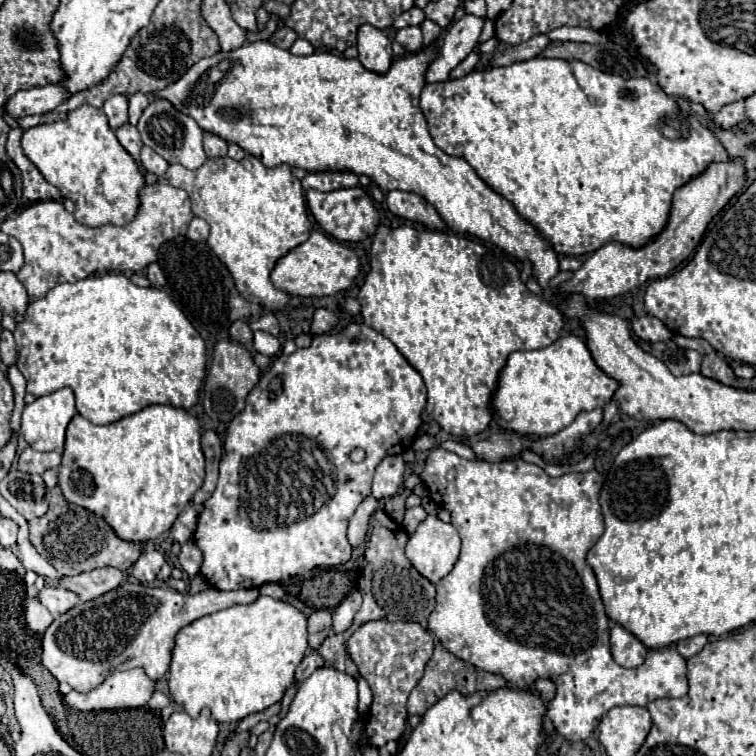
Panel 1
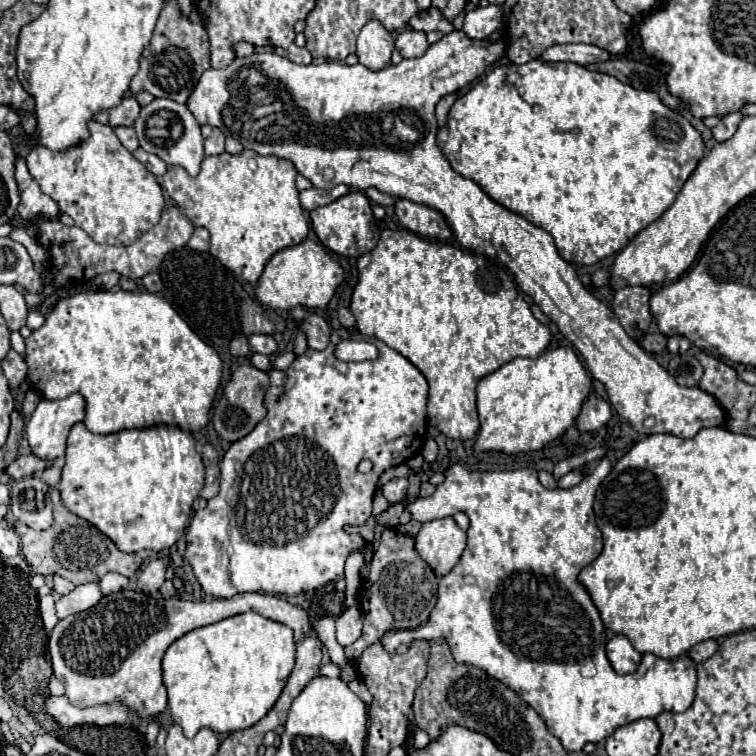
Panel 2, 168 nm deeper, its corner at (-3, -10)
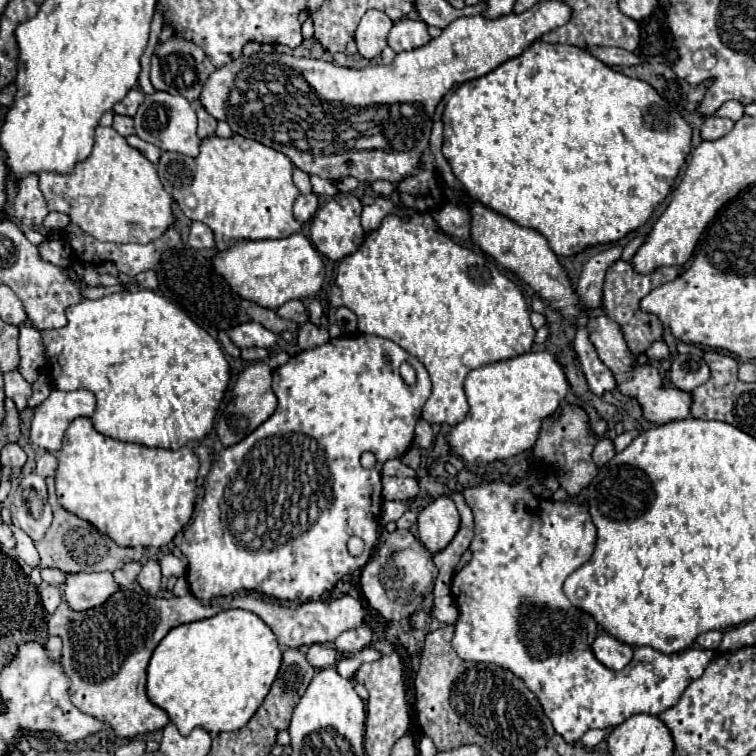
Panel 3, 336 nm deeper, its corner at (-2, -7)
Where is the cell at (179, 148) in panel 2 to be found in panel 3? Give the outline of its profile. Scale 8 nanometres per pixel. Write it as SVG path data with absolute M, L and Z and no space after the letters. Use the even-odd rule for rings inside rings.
M155 91L153 95L147 95L145 101L139 105L133 121L135 121L135 135L147 143L157 145L161 151L177 151L187 157L199 155L201 141L197 137L197 115L185 97Z

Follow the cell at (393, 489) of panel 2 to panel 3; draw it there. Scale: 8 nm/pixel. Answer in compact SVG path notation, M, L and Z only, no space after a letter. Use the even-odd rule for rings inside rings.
M383 477L383 499L385 501L411 501L419 495L417 479Z

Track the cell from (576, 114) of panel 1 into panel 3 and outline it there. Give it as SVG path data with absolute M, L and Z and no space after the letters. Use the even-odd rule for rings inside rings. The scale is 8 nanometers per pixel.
M535 41L525 53L519 57L513 57L493 69L491 73L467 81L457 87L455 93L451 93L445 113L443 113L443 155L451 165L453 175L459 179L459 183L465 187L469 195L473 195L483 205L491 207L493 211L517 221L523 227L531 227L547 237L549 247L557 255L577 255L585 251L587 247L603 245L603 243L617 243L623 237L627 237L631 231L637 231L647 223L647 219L653 215L653 211L665 201L669 195L675 177L679 175L679 169L685 163L685 157L691 151L691 127L689 123L677 115L671 105L657 95L657 91L647 85L645 81L631 79L623 73L613 71L611 67L597 61L593 55L585 53L585 49L573 47L573 45L561 45L561 43L543 43Z

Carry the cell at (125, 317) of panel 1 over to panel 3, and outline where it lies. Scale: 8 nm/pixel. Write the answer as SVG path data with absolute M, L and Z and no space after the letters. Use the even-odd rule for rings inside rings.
M145 289L133 293L119 291L95 301L83 299L77 305L71 305L67 309L67 325L61 329L43 329L41 343L47 355L45 371L51 373L49 377L55 389L39 407L35 407L31 443L45 451L59 451L69 423L77 417L91 415L93 427L107 437L147 447L179 449L187 445L187 441L199 441L211 431L217 407L229 383L229 363L219 349L219 343L173 303ZM53 357L57 357L57 365L51 365ZM93 395L97 397L97 409Z

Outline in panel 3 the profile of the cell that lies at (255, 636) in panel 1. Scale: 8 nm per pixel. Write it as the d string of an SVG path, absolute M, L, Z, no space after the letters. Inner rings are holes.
M227 609L209 619L171 629L153 651L147 695L167 711L181 735L195 727L211 735L241 729L261 707L283 661L273 629L255 613Z

